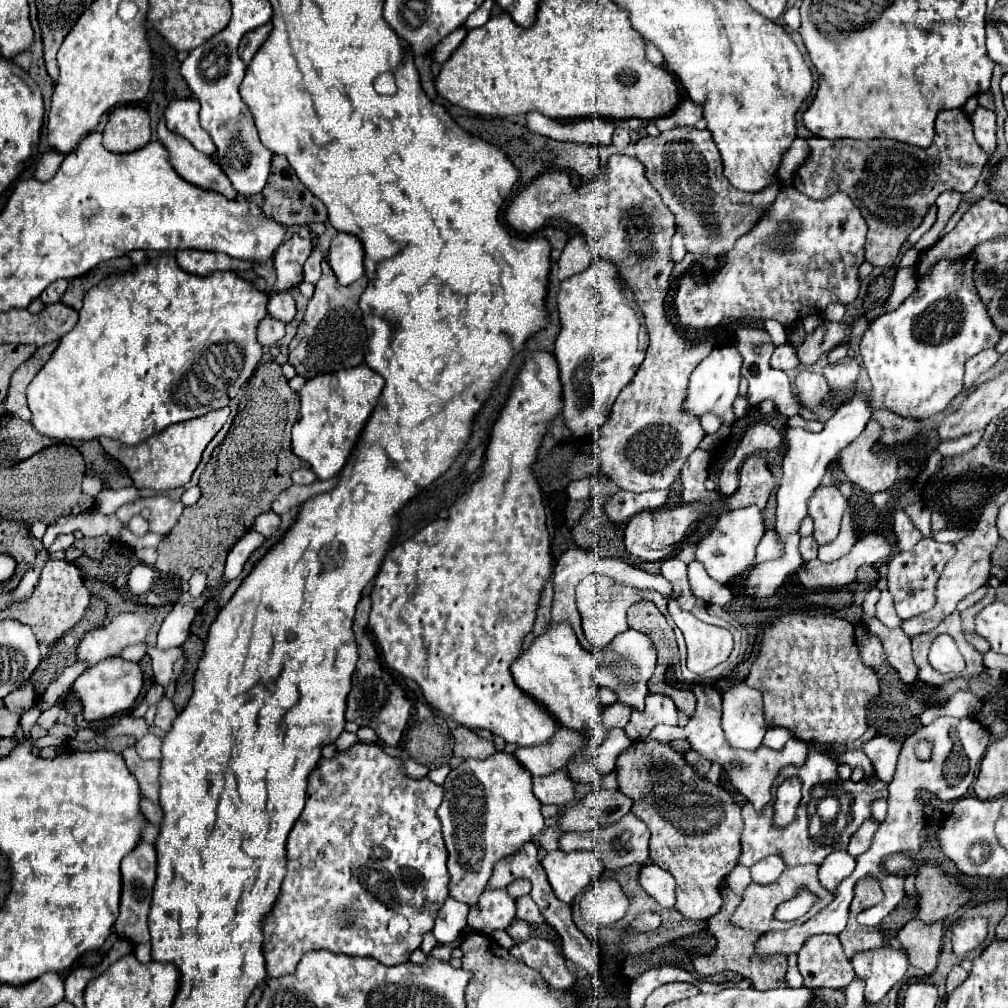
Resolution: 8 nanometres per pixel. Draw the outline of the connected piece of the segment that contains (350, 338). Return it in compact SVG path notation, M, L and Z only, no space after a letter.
M322 260L322 272L324 274L316 284L306 316L298 326L298 334L288 348L288 362L296 368L296 374L306 380L318 374L360 366L364 362L364 352L368 346L368 330L364 326L362 310L358 306L358 300L366 290L366 276L362 276L350 286L340 286L328 260Z

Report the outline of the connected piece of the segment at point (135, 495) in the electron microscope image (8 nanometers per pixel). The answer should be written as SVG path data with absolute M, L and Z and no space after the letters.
M104 488L98 496L96 496L96 502L94 502L94 510L102 512L102 514L114 514L122 504L126 502L134 502L142 498L140 496L140 490L138 488L124 488L124 490L108 490Z

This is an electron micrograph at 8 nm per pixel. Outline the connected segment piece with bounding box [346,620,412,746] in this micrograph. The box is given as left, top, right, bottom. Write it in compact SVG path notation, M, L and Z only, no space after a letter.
M352 624L354 636L356 636L356 644L358 644L358 664L356 664L356 672L352 678L352 690L348 694L348 710L346 710L346 720L356 722L358 726L368 726L372 730L376 730L378 738L388 744L388 746L398 746L402 740L402 732L408 724L410 718L410 710L412 704L406 698L404 690L394 682L394 678L382 668L378 652L374 648L374 644L370 642L370 638L364 634L362 624Z

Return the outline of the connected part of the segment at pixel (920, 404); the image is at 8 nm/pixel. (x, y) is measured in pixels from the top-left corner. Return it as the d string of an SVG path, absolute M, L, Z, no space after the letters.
M962 258L938 262L932 274L918 280L918 290L908 300L868 326L860 356L872 380L872 408L888 408L906 418L942 412L962 390L964 362L998 342L1002 332L992 326L984 304L972 290L972 264L972 260L962 264Z

